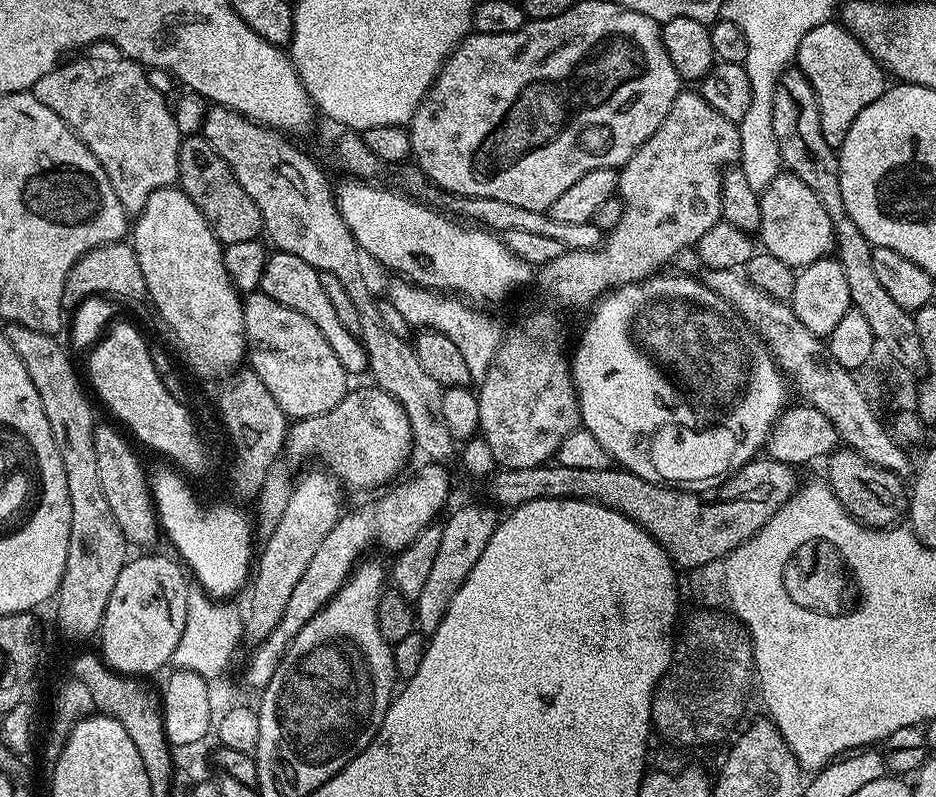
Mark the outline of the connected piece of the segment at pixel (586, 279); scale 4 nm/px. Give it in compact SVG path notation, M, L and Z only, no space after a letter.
M681 90L678 98L674 98L674 106L670 106L670 114L666 114L666 118L662 118L662 126L658 126L658 130L654 130L654 134L650 134L650 138L646 138L646 142L642 142L642 146L632 157L625 162L619 169L620 187L618 189L618 200L624 203L624 209L620 212L620 221L612 228L612 233L607 233L606 239L598 248L590 250L578 250L573 252L566 250L558 258L554 258L554 262L543 265L538 272L538 280L540 276L540 284L561 304L564 308L585 308L591 309L609 290L619 288L622 284L632 284L636 280L646 280L649 276L657 275L667 264L671 265L676 257L682 252L687 252L702 238L702 234L706 234L706 230L710 230L710 226L714 226L722 218L720 207L722 206L722 176L725 168L735 165L740 159L740 129L737 121L726 118L722 114L718 114L718 110L714 110L714 106L710 106L710 102L706 102L706 98L700 95L699 91Z

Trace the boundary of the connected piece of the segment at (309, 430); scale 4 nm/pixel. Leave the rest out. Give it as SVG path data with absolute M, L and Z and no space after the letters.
M353 387L334 410L295 421L288 429L286 452L296 460L308 460L311 456L325 460L327 471L345 489L383 489L401 475L400 467L407 462L408 455L413 455L410 418L406 418L406 410L402 410L398 401L381 388Z

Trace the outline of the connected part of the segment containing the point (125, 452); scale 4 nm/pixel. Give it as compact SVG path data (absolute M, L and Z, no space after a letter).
M100 426L93 436L94 454L98 458L98 482L102 482L102 494L106 494L110 510L114 510L114 518L124 539L132 546L154 543L156 535L160 536L162 531L157 521L145 465L140 465L140 460L132 453L131 446L114 429Z

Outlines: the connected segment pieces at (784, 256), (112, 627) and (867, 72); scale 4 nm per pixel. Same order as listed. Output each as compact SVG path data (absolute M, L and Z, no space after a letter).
M787 170L781 171L780 175L774 178L774 182L770 182L770 186L766 186L766 190L760 193L758 240L759 236L761 242L764 243L761 244L763 251L774 254L774 258L781 259L782 262L786 262L786 266L790 266L794 270L805 268L814 262L825 259L833 251L836 243L830 214L826 214L822 202L818 202L818 194L814 194L814 190L810 190L810 186L806 186L806 182L802 182L802 178L798 178Z
M158 554L133 557L118 574L98 633L101 659L112 671L143 676L171 661L184 630L189 587L183 567L171 558Z
M839 22L814 26L814 30L802 38L795 63L818 98L822 138L826 138L831 148L839 150L842 142L846 142L846 134L850 134L850 126L854 126L854 118L858 118L858 114L862 114L870 102L883 94L886 87L885 69L866 51L860 40L851 36Z

